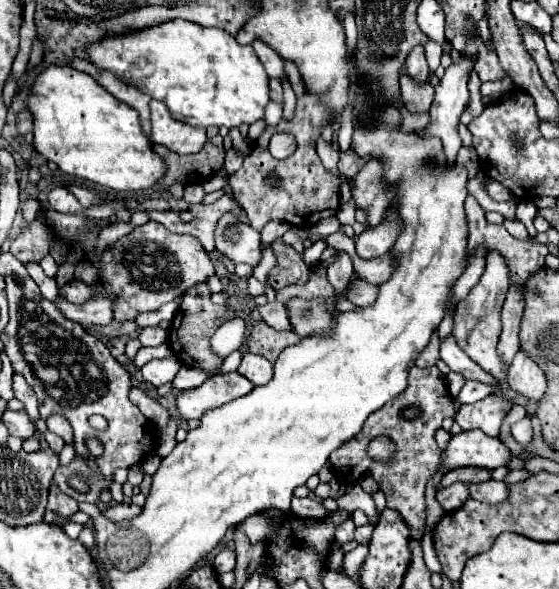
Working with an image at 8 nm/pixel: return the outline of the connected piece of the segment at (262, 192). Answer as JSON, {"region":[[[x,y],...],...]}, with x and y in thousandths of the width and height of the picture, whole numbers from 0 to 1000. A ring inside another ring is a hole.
{"region":[[[546,149],[546,160],[531,166],[528,197],[521,204],[503,204],[496,214],[474,217],[463,238],[456,238],[449,261],[438,265],[435,282],[410,299],[417,333],[442,360],[456,390],[470,390],[470,384],[485,374],[503,374],[535,387],[556,387],[571,374],[599,367],[606,353],[606,306],[581,292],[564,258],[578,211],[592,207],[599,207],[599,190],[578,180],[578,173],[571,173],[571,166]],[[492,224],[521,224],[531,238],[531,255],[510,272],[492,272],[478,255],[481,234]],[[485,292],[492,292],[488,312],[478,309]]]}

